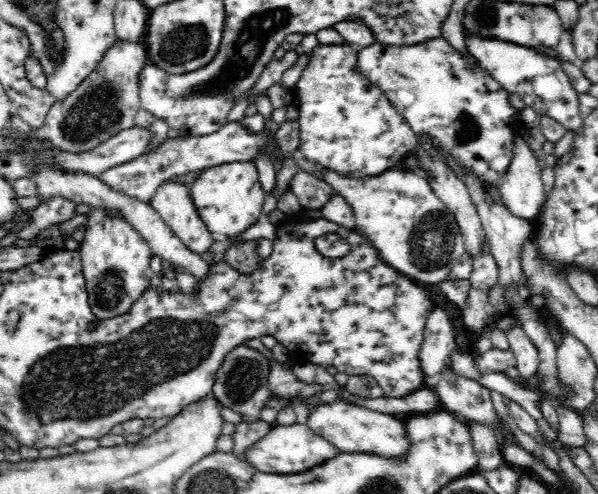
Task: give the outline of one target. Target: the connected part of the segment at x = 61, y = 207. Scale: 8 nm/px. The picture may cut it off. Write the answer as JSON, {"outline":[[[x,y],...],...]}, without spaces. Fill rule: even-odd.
{"outline":[[[54,196],[48,202],[40,203],[40,205],[32,210],[32,216],[29,220],[30,224],[20,229],[18,236],[22,240],[24,238],[34,239],[50,226],[70,220],[76,215],[75,208],[77,205],[73,200],[68,200],[61,196]]]}

